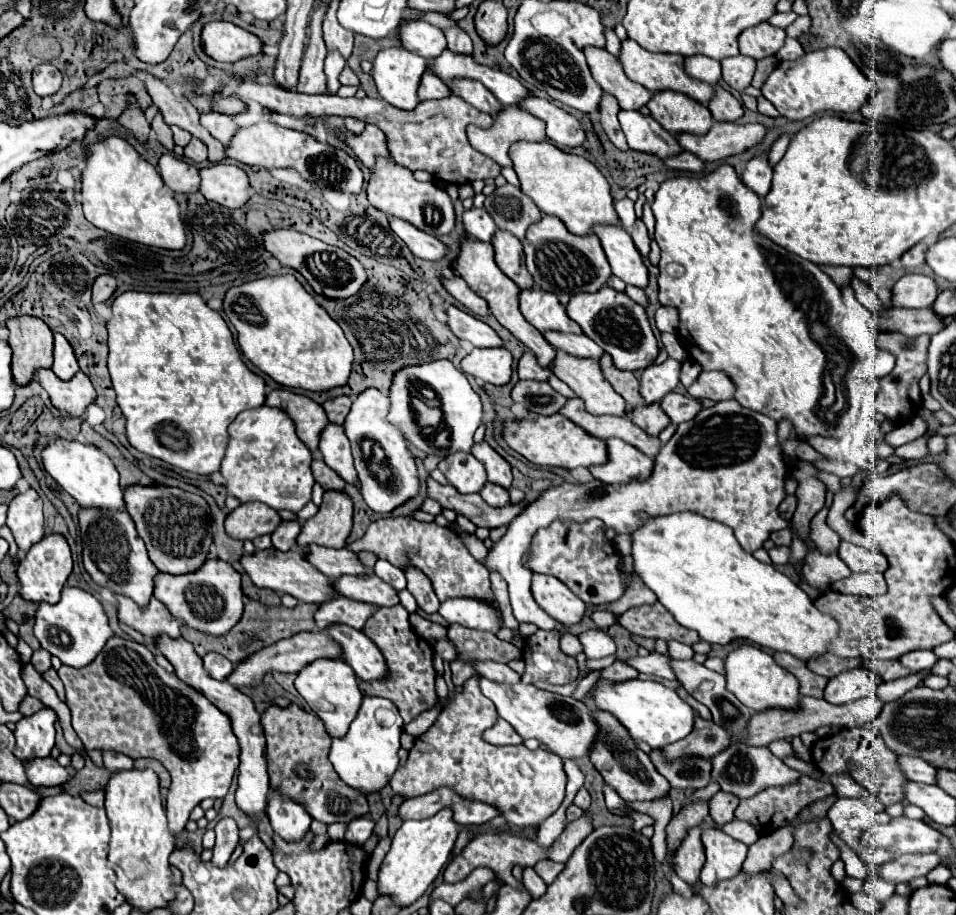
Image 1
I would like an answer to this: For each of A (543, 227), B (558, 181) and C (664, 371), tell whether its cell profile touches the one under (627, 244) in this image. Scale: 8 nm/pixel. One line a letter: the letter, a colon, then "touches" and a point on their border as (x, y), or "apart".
A: touches (603, 252)
B: touches (603, 224)
C: apart

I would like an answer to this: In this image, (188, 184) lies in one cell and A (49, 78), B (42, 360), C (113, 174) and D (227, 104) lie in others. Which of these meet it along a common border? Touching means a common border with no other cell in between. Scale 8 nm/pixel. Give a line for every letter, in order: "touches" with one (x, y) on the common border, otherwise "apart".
A: apart
B: apart
C: touches (164, 182)
D: apart

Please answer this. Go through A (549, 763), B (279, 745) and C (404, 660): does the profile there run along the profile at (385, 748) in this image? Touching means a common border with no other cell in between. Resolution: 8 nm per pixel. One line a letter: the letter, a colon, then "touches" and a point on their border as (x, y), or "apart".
A: touches (393, 773)
B: touches (339, 775)
C: touches (391, 702)

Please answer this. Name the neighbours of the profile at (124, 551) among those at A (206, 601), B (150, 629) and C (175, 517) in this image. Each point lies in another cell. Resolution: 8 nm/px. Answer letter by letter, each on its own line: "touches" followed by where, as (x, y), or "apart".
A: touches (153, 583)
B: touches (134, 600)
C: touches (141, 539)

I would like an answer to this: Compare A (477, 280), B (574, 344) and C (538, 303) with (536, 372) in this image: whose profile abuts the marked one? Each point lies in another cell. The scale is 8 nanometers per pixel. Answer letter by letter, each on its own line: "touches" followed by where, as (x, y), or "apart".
A: touches (536, 359)
B: apart
C: apart

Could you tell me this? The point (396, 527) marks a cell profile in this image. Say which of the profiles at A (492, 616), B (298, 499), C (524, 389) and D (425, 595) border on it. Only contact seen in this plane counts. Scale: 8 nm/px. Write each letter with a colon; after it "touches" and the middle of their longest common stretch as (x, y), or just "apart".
A: touches (470, 599)
B: apart
C: apart
D: touches (427, 578)

